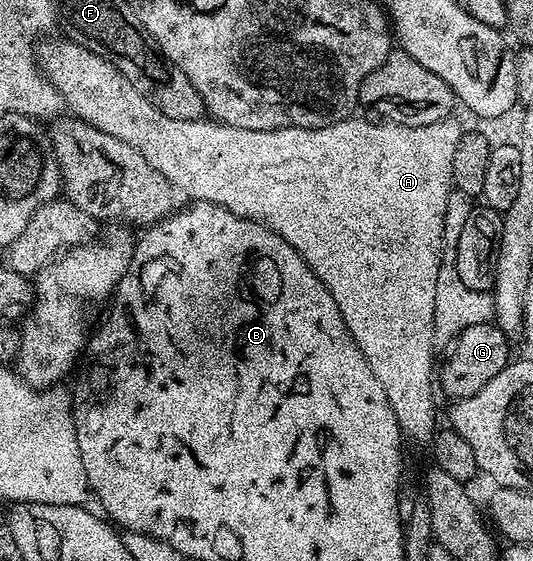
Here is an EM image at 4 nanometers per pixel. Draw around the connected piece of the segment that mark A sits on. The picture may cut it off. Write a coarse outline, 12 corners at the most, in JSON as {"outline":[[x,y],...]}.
{"outline":[[71,39],[71,116],[318,275],[403,434],[437,432],[456,119],[162,115]]}

